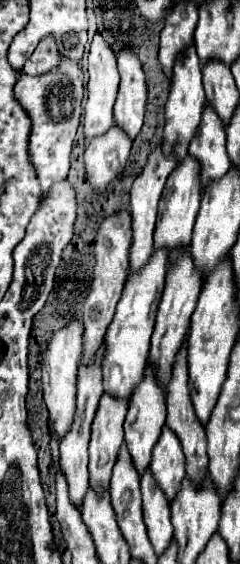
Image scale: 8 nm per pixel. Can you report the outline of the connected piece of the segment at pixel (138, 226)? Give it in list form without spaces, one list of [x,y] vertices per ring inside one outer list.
[[[160,146],[154,148],[154,152],[148,158],[146,168],[140,172],[140,176],[134,180],[132,190],[130,190],[130,214],[132,214],[132,246],[130,246],[130,272],[138,272],[142,270],[142,266],[146,266],[146,260],[150,260],[152,256],[152,234],[154,234],[154,224],[156,224],[156,216],[158,216],[158,202],[166,184],[166,178],[170,176],[170,172],[174,170],[176,162],[174,158],[166,158],[162,156]]]

